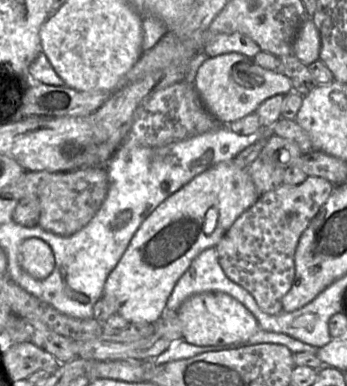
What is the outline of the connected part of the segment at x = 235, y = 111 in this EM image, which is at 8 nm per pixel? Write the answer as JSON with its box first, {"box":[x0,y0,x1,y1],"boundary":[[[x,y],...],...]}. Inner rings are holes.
{"box":[194,52,293,124],"boundary":[[[234,52],[205,60],[198,69],[194,85],[206,110],[219,124],[233,123],[254,113],[265,100],[278,94],[287,95],[293,91],[291,80],[283,73],[267,70],[257,65],[253,58]]]}

